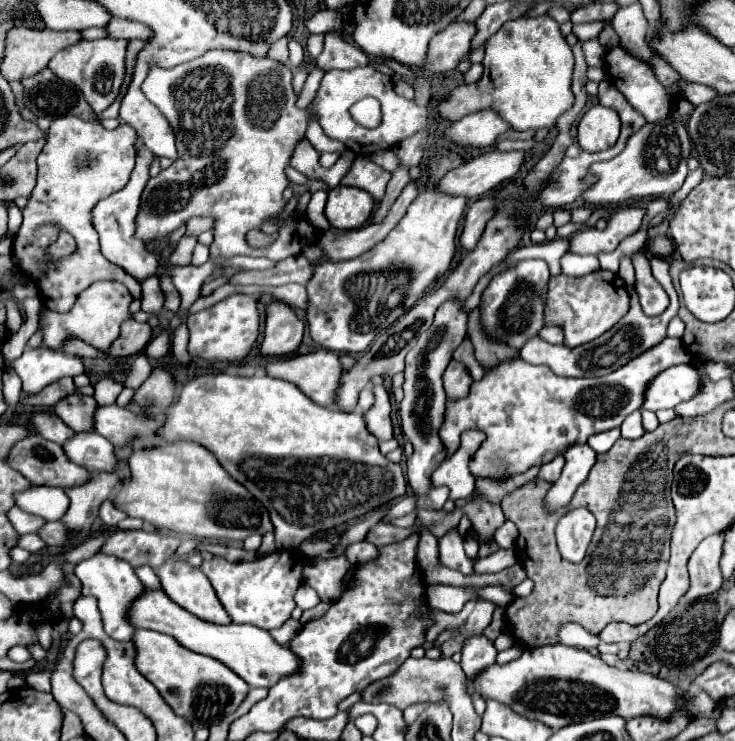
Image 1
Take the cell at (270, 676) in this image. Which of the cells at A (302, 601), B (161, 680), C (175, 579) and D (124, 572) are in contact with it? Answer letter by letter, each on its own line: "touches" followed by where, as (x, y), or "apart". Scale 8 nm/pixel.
A: apart
B: touches (198, 652)
C: touches (192, 613)
D: touches (130, 609)

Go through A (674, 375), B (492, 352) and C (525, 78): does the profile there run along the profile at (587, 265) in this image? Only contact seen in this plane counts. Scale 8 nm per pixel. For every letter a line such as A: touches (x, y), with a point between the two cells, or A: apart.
A: apart
B: apart
C: apart

